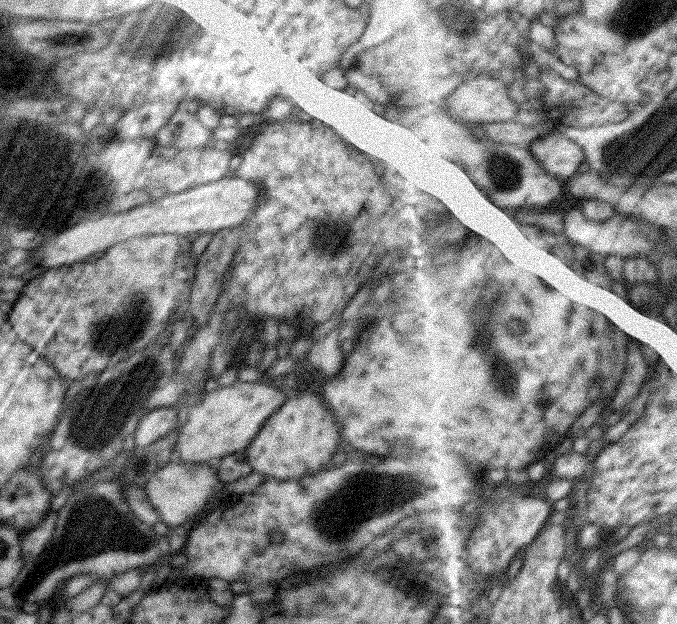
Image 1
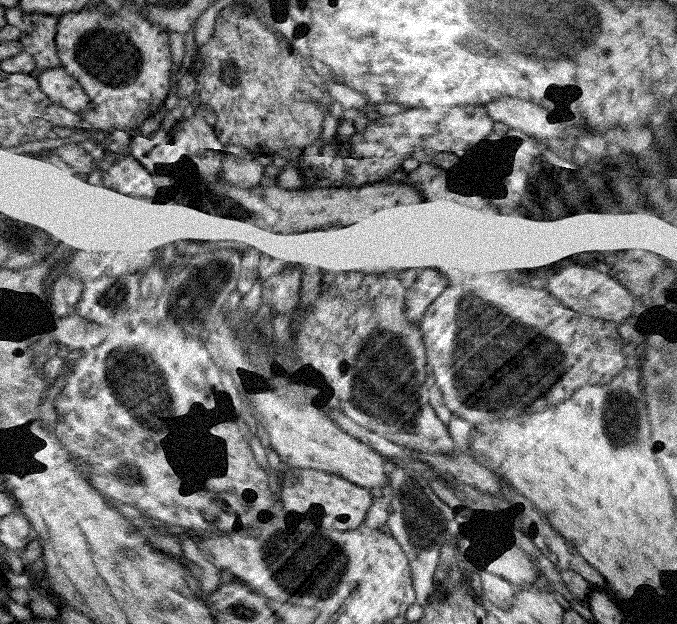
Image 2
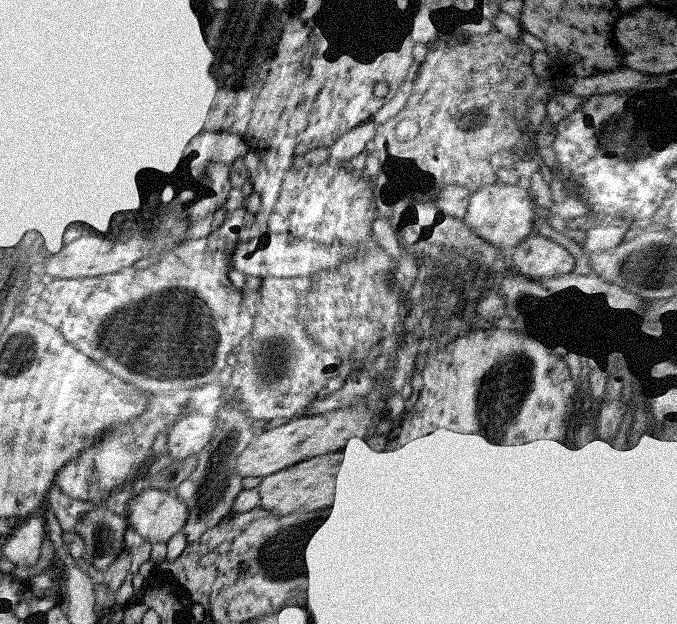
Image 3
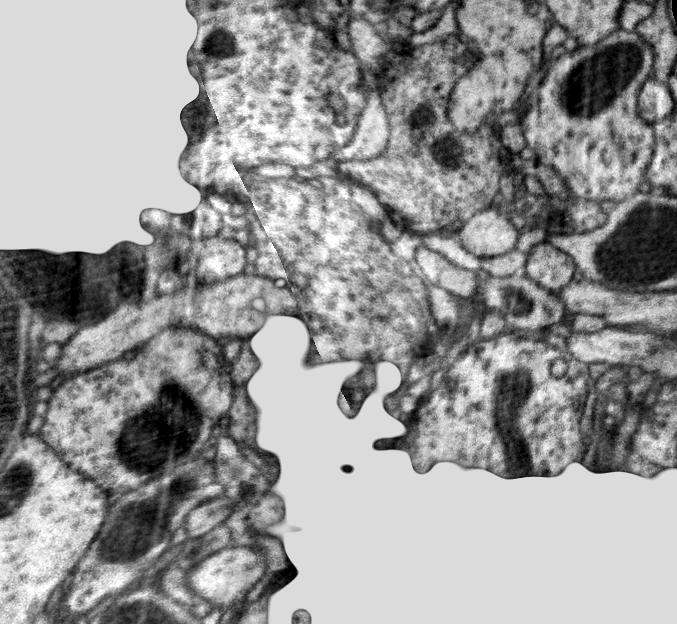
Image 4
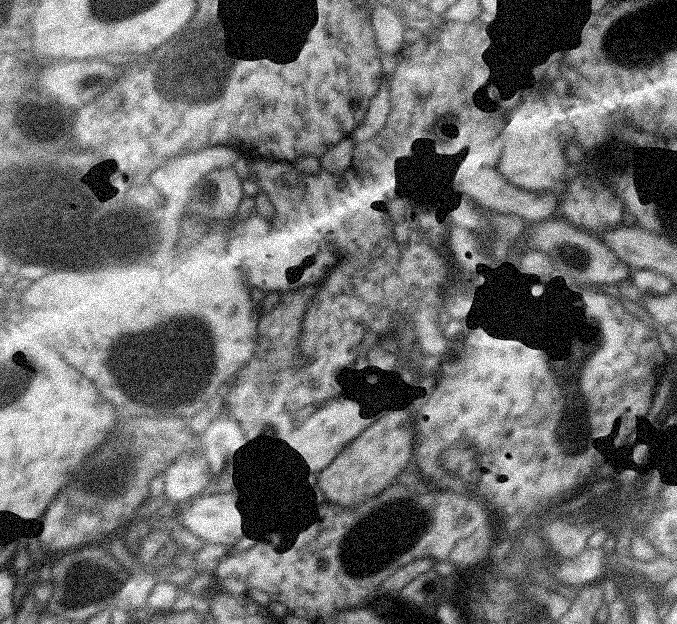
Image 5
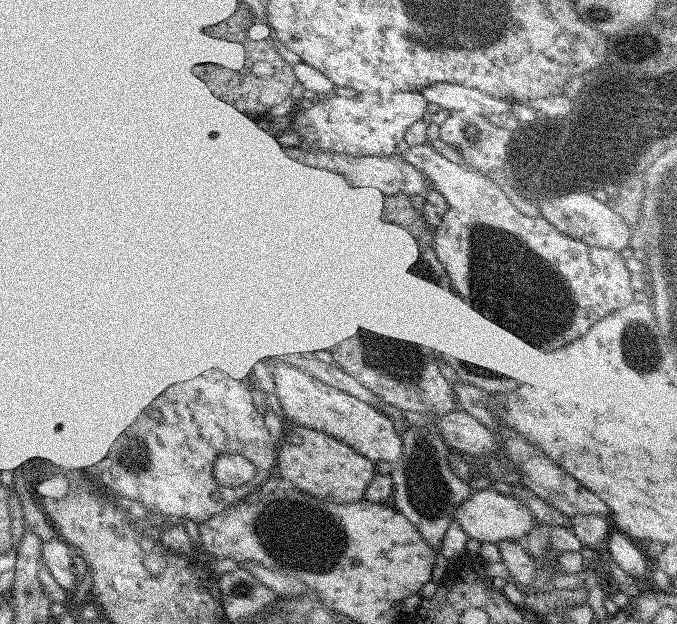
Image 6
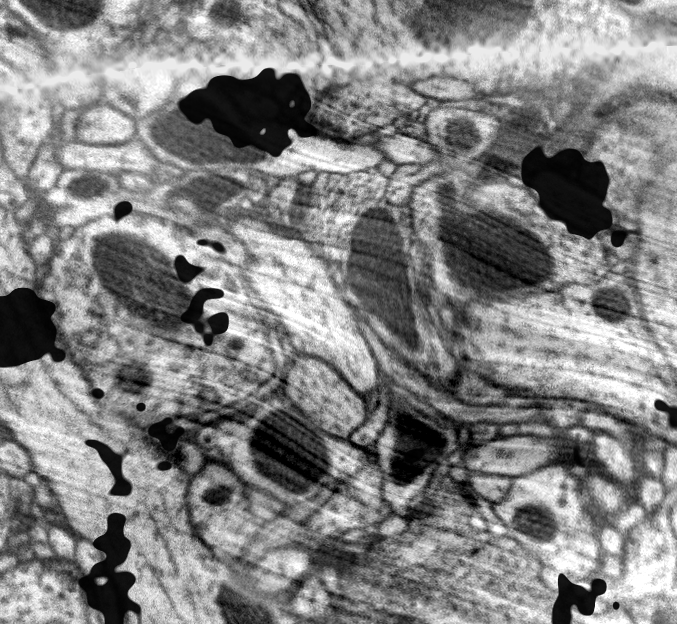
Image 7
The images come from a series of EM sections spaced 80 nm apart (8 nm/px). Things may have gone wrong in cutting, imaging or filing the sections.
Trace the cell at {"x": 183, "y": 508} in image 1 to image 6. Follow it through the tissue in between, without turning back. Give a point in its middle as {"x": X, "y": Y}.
{"x": 487, "y": 516}

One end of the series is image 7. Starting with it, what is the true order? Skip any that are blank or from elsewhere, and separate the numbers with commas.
7, 2, 6, 3, 5, 4, 1

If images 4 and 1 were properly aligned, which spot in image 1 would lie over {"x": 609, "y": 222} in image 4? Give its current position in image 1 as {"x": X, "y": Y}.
{"x": 627, "y": 121}

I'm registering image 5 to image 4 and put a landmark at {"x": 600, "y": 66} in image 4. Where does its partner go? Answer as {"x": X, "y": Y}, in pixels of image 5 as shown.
{"x": 658, "y": 21}

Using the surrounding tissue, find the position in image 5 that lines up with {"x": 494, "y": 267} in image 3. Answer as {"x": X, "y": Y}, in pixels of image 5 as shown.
{"x": 536, "y": 217}

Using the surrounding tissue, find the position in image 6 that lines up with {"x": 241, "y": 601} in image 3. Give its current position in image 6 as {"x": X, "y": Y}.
{"x": 356, "y": 592}

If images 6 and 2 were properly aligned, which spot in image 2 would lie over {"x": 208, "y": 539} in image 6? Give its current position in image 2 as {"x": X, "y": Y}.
{"x": 203, "y": 553}

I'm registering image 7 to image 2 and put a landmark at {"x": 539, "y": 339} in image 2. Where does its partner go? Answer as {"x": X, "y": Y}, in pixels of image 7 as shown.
{"x": 515, "y": 229}

